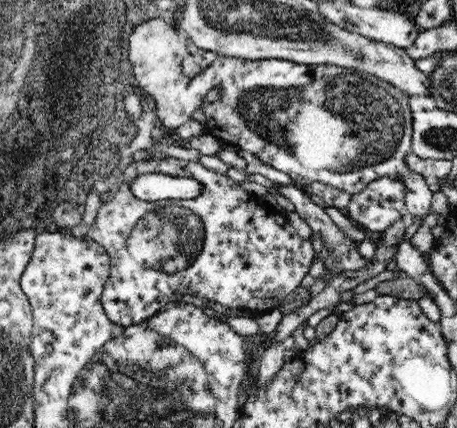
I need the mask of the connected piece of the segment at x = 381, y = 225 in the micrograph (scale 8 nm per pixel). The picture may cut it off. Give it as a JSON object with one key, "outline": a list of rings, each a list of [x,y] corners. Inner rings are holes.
{"outline":[[[389,176],[376,178],[361,192],[351,195],[349,204],[346,206],[348,218],[355,221],[355,224],[360,224],[365,232],[382,233],[399,218],[409,213],[404,203],[405,192],[403,179],[393,179]]]}

